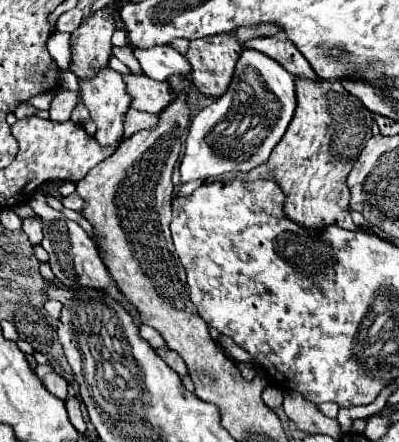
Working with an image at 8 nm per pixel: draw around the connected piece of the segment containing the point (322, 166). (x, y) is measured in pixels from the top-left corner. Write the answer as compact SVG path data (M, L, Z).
M296 77L296 111L282 137L274 147L270 161L252 169L250 173L236 173L238 179L256 181L272 179L278 181L286 193L286 215L310 229L320 229L324 225L340 225L346 229L360 229L354 225L348 213L348 185L346 177L358 153L364 149L366 141L372 137L374 117L372 113L336 81L306 81L306 77Z

